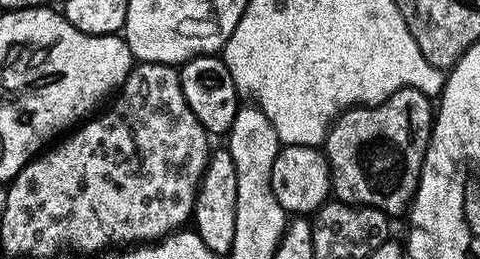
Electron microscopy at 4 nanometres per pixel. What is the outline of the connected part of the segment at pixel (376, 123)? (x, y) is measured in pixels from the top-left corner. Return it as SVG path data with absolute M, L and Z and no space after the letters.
M398 90L391 99L379 106L356 108L339 117L325 143L327 163L331 166L331 188L334 197L345 204L377 208L392 220L398 220L402 214L404 217L415 205L425 160L431 147L431 132L435 129L436 117L437 110L432 99L419 90Z

